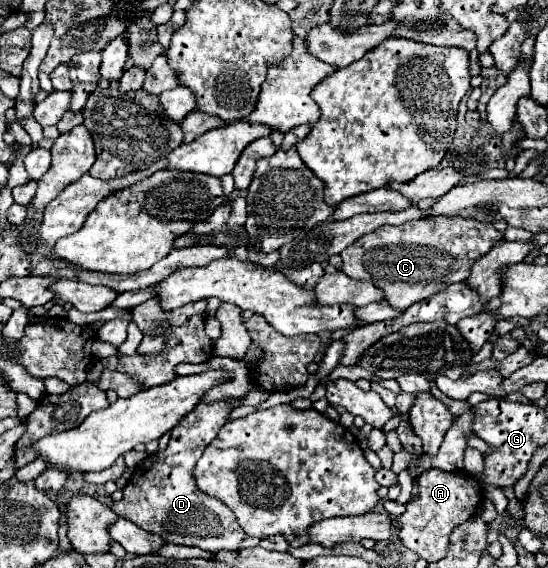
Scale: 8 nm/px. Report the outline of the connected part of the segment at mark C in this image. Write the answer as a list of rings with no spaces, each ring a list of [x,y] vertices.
[[[426,216],[404,226],[380,226],[380,230],[364,234],[342,252],[342,270],[354,280],[374,282],[392,308],[406,310],[452,282],[464,282],[474,262],[500,240],[504,240],[502,232],[474,218]]]

